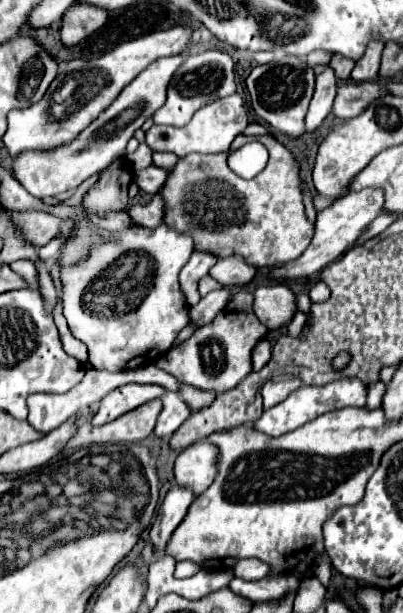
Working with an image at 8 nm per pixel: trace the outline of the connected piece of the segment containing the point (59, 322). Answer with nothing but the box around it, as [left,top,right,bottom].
[53,294,88,363]

